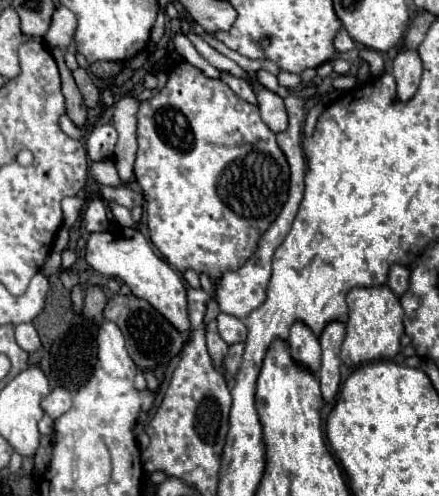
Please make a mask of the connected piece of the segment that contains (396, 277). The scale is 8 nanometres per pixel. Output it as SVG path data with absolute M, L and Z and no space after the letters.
M392 265L390 275L388 275L388 287L402 297L408 291L408 279L410 279L410 269L404 265Z

